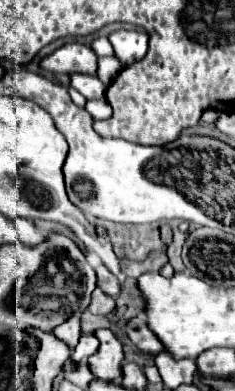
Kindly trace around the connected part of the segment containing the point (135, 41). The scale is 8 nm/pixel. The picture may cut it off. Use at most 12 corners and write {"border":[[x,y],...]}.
{"border":[[138,30],[110,34],[114,54],[124,66],[148,50],[148,34]]}

